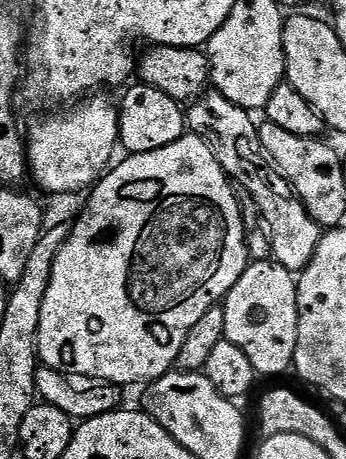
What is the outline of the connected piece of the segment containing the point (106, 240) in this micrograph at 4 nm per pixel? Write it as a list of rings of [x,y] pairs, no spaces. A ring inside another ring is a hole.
[[[185,133],[181,139],[162,149],[128,155],[120,164],[118,163],[91,188],[84,212],[77,217],[76,224],[74,222],[71,224],[68,240],[62,245],[54,261],[54,273],[50,273],[50,289],[46,289],[46,301],[42,301],[42,321],[38,321],[36,354],[43,366],[64,371],[67,375],[85,375],[105,379],[106,382],[117,385],[136,382],[144,385],[153,379],[161,379],[167,371],[176,367],[178,349],[182,349],[186,333],[190,333],[190,329],[194,329],[194,324],[211,307],[217,306],[224,296],[230,293],[230,289],[234,289],[238,277],[242,277],[250,260],[236,192],[228,174],[222,169],[222,165],[218,165],[205,139]]]

